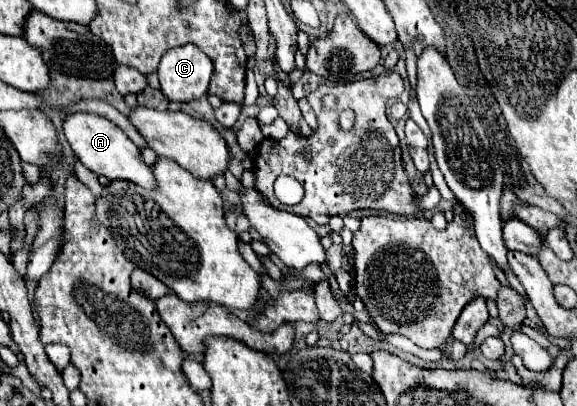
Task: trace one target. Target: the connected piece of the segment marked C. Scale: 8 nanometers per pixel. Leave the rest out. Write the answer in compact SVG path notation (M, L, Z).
M192 43L170 49L158 67L160 87L168 101L188 103L208 91L212 61Z

